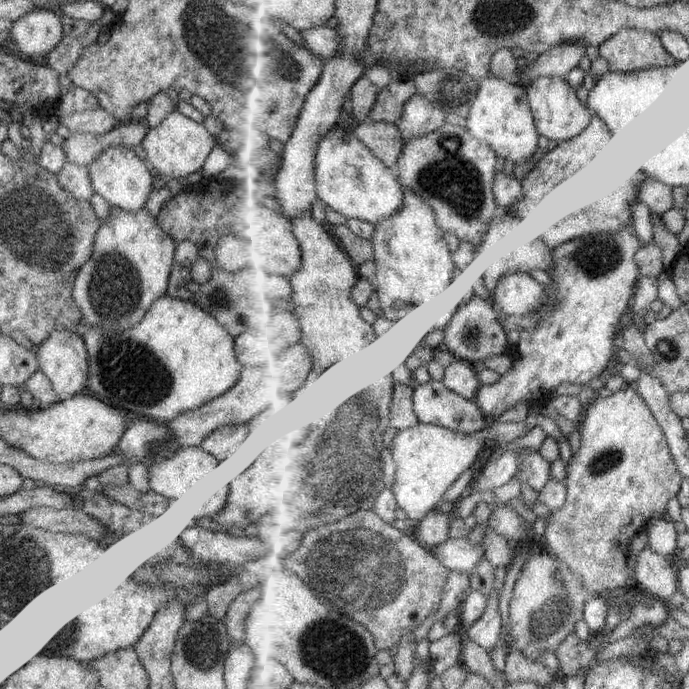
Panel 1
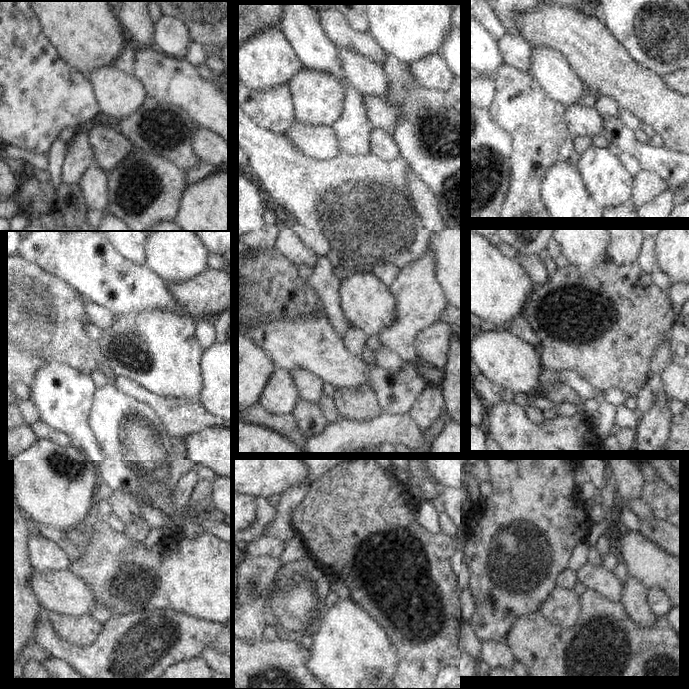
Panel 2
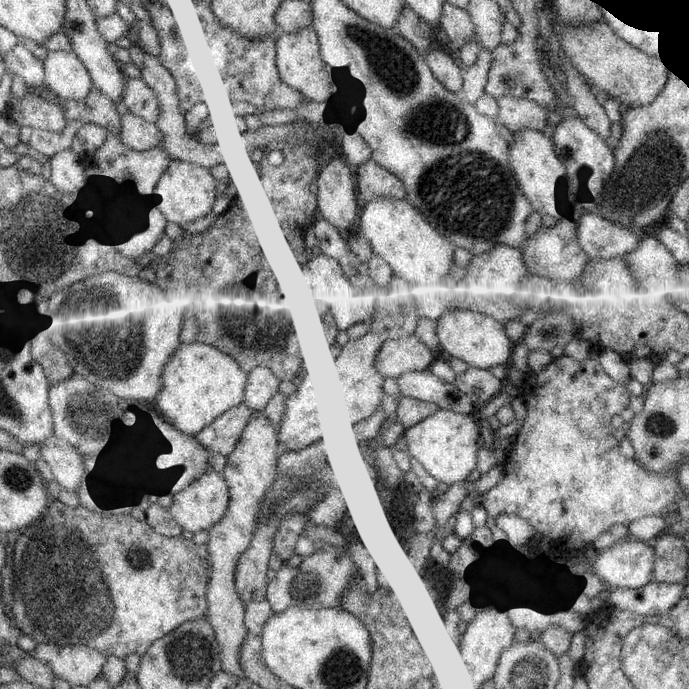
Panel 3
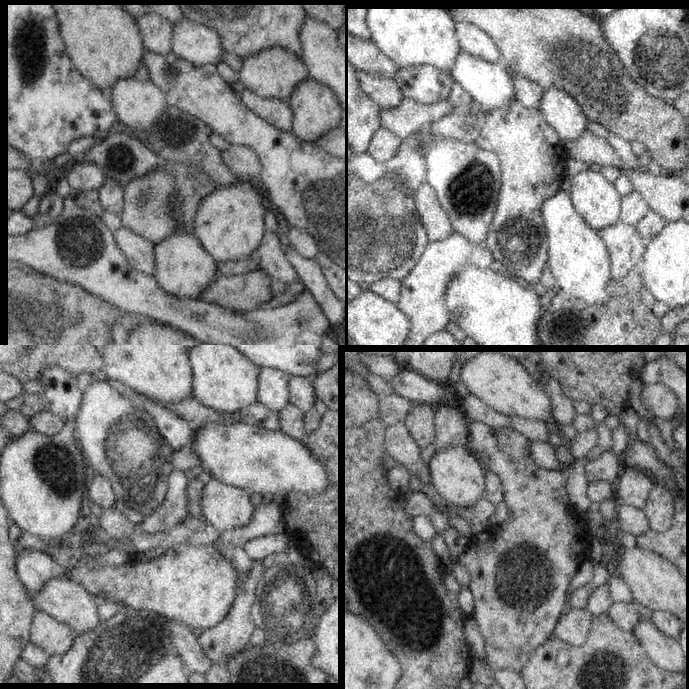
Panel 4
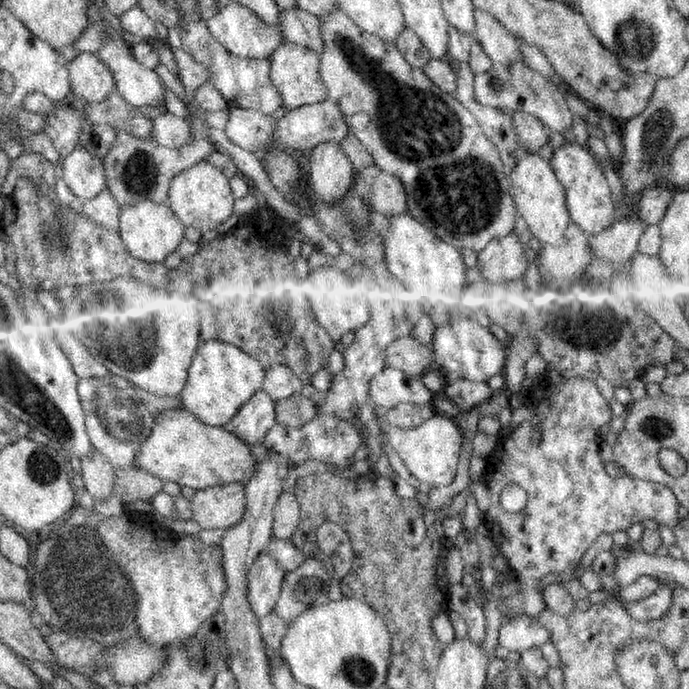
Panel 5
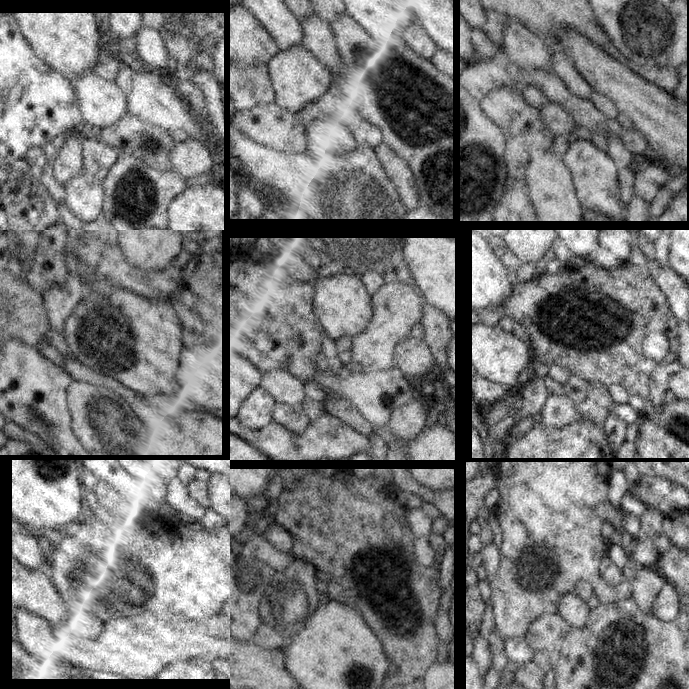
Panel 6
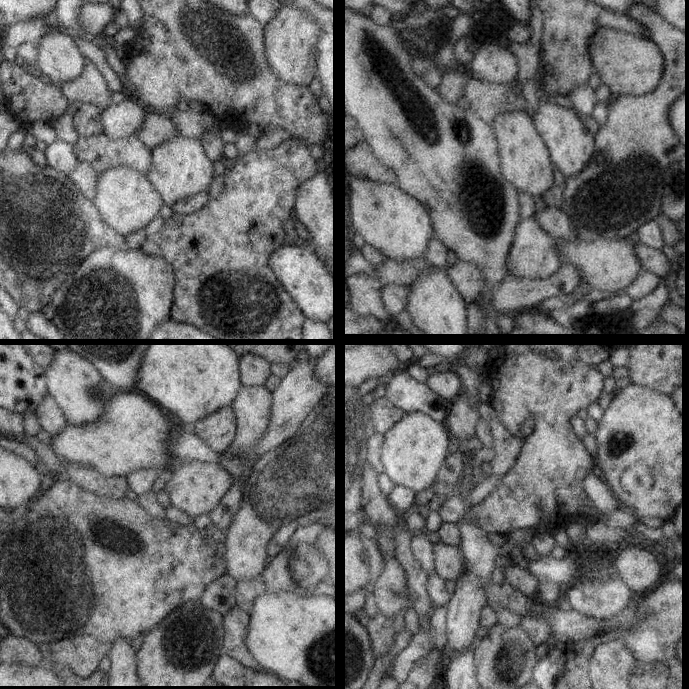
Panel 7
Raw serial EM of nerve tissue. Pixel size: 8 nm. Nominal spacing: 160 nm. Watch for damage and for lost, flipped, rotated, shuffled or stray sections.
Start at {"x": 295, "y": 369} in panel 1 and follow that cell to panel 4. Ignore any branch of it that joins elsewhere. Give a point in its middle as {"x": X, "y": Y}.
{"x": 432, "y": 356}

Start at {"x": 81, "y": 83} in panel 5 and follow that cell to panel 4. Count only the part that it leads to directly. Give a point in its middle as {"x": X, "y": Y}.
{"x": 140, "y": 105}

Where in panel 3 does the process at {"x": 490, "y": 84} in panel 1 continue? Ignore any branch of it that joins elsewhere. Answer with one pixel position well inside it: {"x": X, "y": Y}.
{"x": 542, "y": 178}

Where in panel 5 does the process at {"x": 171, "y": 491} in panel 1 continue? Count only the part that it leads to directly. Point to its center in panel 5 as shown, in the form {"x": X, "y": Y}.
{"x": 216, "y": 508}

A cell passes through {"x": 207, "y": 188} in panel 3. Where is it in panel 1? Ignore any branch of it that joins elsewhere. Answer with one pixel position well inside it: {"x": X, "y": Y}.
{"x": 177, "y": 148}

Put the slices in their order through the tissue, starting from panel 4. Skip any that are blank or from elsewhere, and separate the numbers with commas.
4, 2, 6, 5, 3, 7, 1

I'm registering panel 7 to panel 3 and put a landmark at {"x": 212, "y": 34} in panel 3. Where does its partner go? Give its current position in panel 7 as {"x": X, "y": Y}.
{"x": 198, "y": 31}

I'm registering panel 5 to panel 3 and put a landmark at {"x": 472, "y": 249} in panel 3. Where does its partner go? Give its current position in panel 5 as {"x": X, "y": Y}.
{"x": 465, "y": 253}

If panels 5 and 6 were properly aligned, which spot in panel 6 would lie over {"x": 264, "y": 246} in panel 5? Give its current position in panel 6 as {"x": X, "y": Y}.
{"x": 263, "y": 259}

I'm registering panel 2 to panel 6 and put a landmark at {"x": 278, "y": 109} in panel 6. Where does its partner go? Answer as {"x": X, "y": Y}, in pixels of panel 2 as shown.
{"x": 296, "y": 120}

